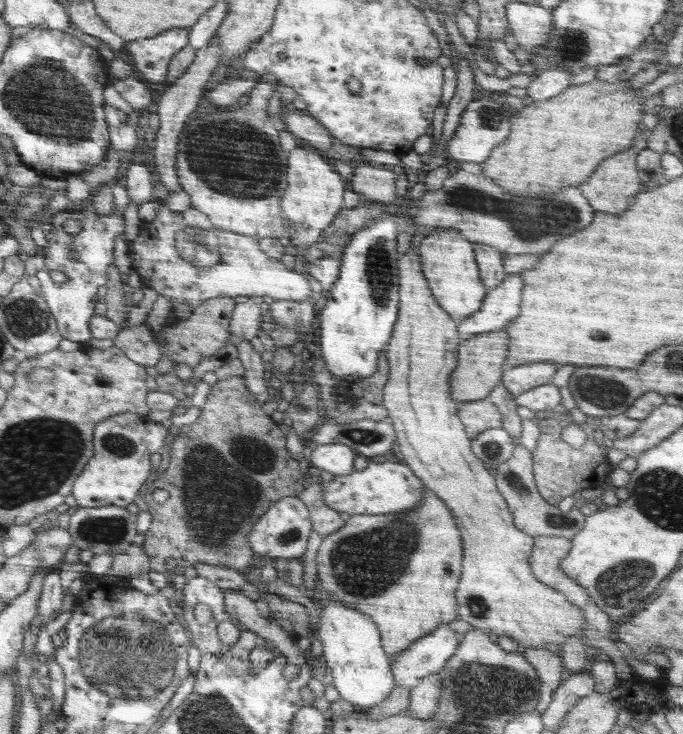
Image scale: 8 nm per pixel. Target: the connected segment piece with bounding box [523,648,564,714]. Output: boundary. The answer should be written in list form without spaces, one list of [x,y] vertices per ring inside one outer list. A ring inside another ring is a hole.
[[[526,649],[523,653],[526,661],[537,670],[541,681],[540,700],[538,703],[538,713],[544,714],[546,708],[552,701],[554,692],[563,681],[562,672],[564,672],[562,658],[560,653],[554,649]]]

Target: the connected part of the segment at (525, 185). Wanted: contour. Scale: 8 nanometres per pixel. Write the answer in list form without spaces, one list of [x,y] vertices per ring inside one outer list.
[[[594,79],[580,86],[568,86],[558,96],[544,102],[527,101],[524,108],[514,112],[513,131],[509,132],[508,138],[484,164],[480,164],[482,175],[500,189],[530,199],[554,195],[556,190],[566,186],[585,184],[606,159],[628,150],[634,140],[632,136],[638,130],[644,108],[634,96],[636,90],[628,88],[629,81],[610,83]]]

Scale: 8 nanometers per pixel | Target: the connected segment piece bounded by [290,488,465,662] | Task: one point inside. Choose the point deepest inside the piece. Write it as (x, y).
(412, 592)

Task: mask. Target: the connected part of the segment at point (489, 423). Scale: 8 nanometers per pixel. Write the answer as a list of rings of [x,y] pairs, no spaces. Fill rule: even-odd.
[[[489,398],[461,403],[459,407],[459,415],[471,441],[484,430],[502,426],[503,416]]]

